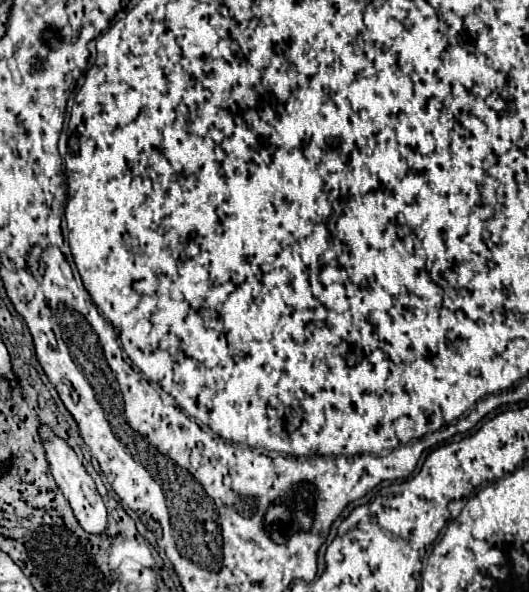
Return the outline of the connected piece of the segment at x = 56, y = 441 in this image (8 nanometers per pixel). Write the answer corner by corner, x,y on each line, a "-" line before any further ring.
40,425
40,427
38,427
38,435
40,435
42,443
44,443
46,459
48,459
52,477
54,477
56,485
60,487
62,495
68,499
68,503
70,503
70,507
72,507
78,523
80,523
82,529
88,531
88,533
94,533
94,535
102,533
102,531
106,529
106,505
104,505
98,489
96,489
96,485
94,485
94,479
86,473
82,461
80,461
80,459
76,457
76,453
74,453
74,449
72,449
62,437
58,437
48,425

